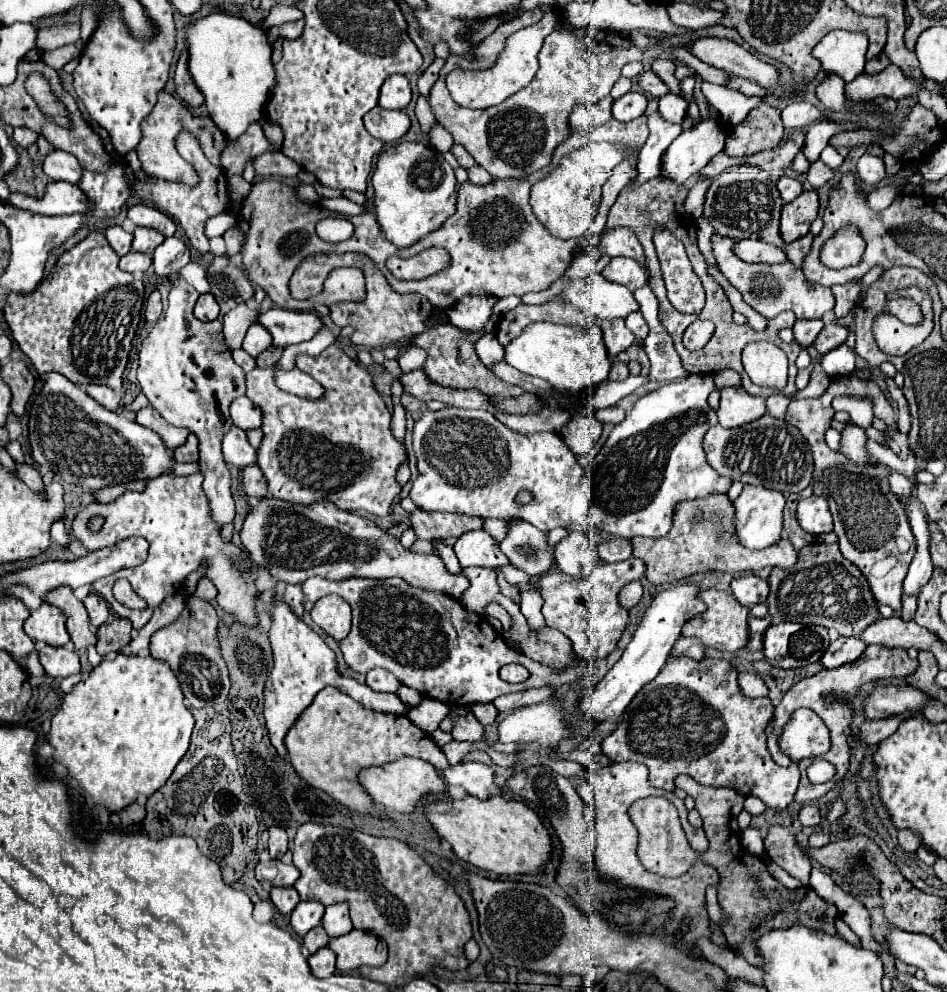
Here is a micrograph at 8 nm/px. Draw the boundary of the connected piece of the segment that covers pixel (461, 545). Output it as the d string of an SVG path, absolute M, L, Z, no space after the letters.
M486 529L468 531L458 537L454 545L456 557L462 567L489 567L498 569L509 564L507 557L498 547L498 541Z

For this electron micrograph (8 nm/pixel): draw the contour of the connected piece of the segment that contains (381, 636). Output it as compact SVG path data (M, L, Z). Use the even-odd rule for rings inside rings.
M314 577L308 579L302 589L304 597L312 603L328 593L336 593L350 603L354 613L354 629L346 639L340 641L340 649L350 669L368 673L374 667L384 667L392 671L406 687L412 687L420 695L438 699L442 703L492 703L496 697L532 687L560 687L580 679L588 665L588 661L580 659L568 671L556 675L548 667L508 647L504 637L498 631L492 631L490 623L482 615L466 611L456 599L448 599L448 595L420 591L402 579L330 581L324 577ZM508 663L524 665L530 671L530 677L524 683L502 681L498 671Z

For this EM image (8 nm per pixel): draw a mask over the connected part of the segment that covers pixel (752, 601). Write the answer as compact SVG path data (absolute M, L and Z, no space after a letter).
M756 575L734 579L730 587L732 587L736 601L744 607L754 607L758 603L764 603L768 597L768 583Z

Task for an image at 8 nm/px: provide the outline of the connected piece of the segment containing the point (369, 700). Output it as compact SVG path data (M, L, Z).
M278 601L276 607L272 609L270 645L274 651L274 667L264 685L264 719L270 733L270 743L276 747L280 757L286 757L288 753L284 745L286 733L302 715L302 711L312 703L316 693L328 685L334 685L336 689L340 689L342 693L358 701L362 707L372 709L372 711L396 713L396 715L404 715L408 711L408 707L398 699L398 695L380 695L350 677L342 677L336 671L336 659L334 659L332 649L302 619L292 615L290 607L284 601Z

